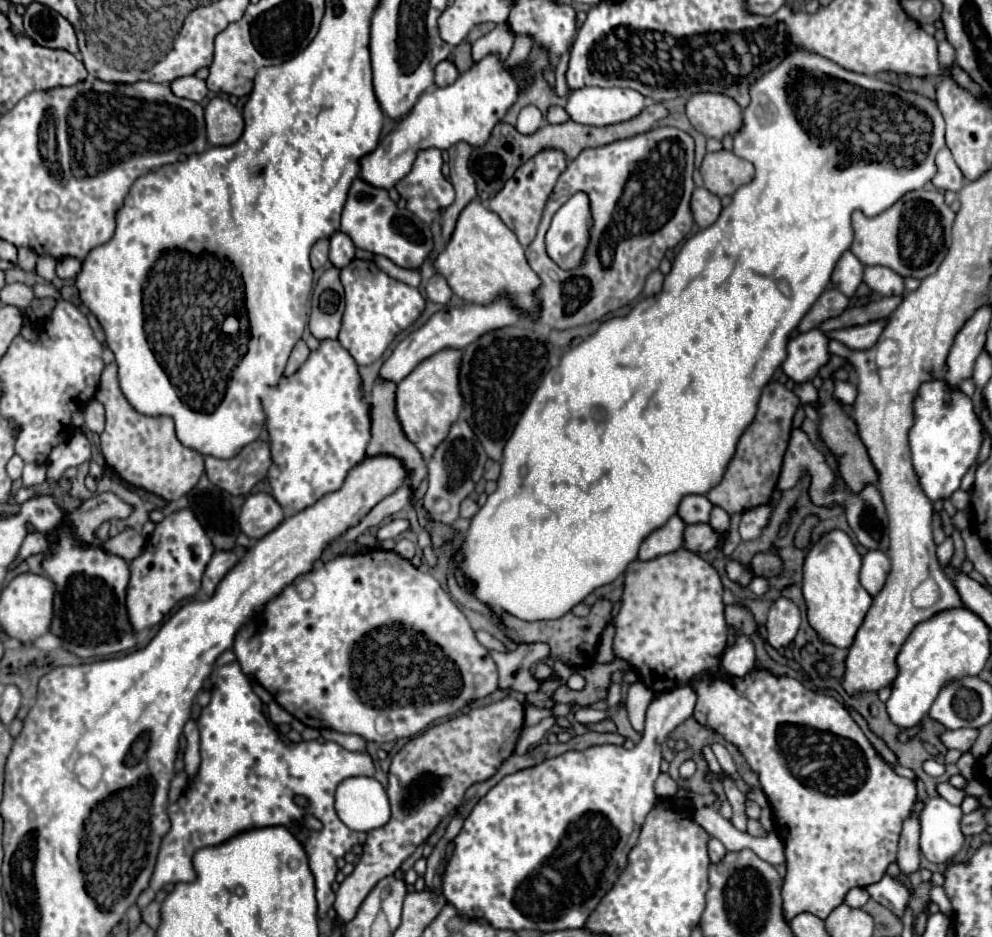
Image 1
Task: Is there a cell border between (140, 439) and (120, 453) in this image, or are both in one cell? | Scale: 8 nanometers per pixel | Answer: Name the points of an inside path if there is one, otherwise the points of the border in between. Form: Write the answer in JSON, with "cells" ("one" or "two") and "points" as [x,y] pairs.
{"cells":"one","points":[[129,443]]}

